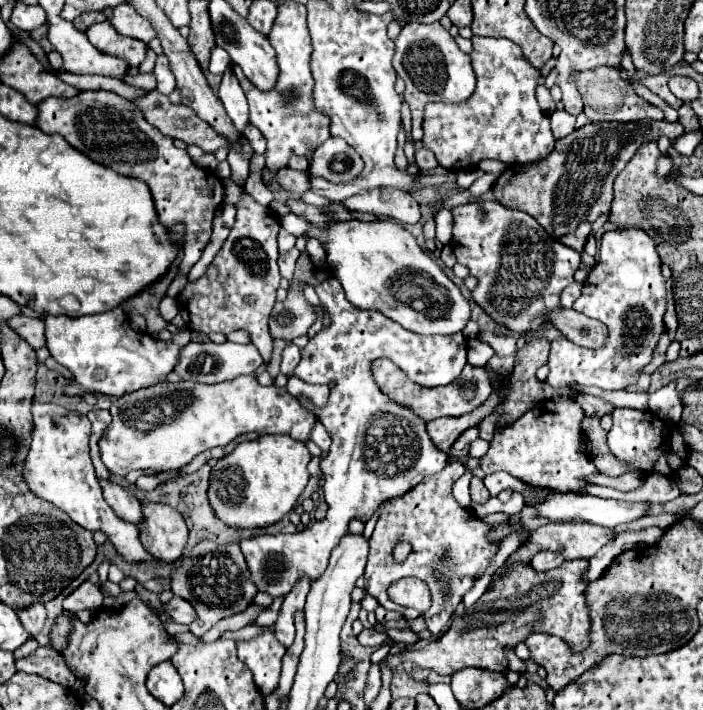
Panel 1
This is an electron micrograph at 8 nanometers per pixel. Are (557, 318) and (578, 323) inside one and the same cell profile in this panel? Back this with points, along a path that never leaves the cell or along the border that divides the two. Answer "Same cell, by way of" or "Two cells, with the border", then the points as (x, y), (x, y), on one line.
Same cell, by way of (567, 321)

